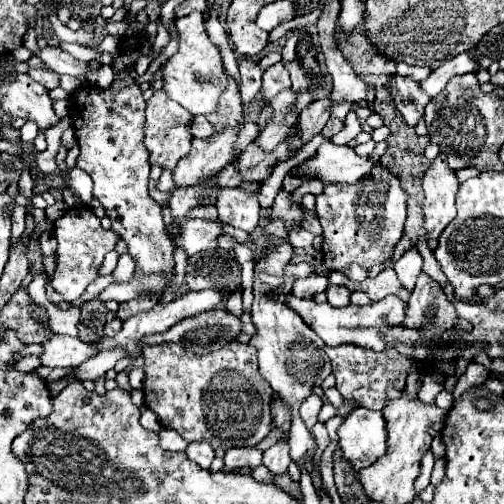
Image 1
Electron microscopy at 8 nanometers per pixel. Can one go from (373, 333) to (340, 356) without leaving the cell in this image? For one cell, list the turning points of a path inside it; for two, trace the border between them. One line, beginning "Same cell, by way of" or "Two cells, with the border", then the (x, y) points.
Two cells, with the border (327, 346), (350, 344), (375, 352), (395, 349), (398, 353), (415, 359), (416, 365)

